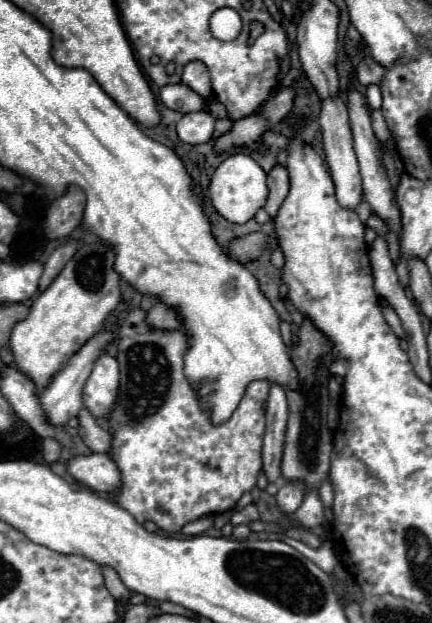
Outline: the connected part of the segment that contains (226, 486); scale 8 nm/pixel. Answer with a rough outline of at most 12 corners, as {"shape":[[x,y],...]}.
{"shape":[[121,323],[117,503],[167,533],[261,471],[271,383],[215,425],[185,331]]}

